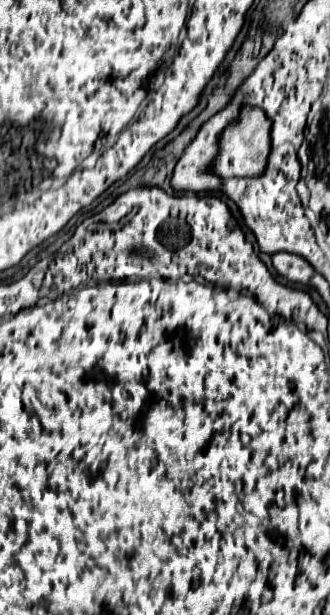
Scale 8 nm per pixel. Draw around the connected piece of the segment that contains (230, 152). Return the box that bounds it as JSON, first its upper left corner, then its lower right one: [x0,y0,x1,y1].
[209,105,271,179]

